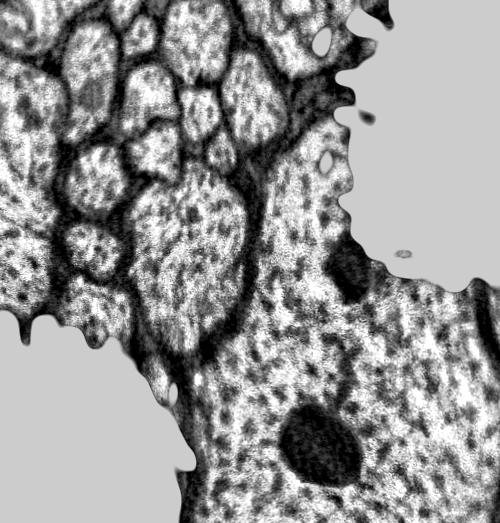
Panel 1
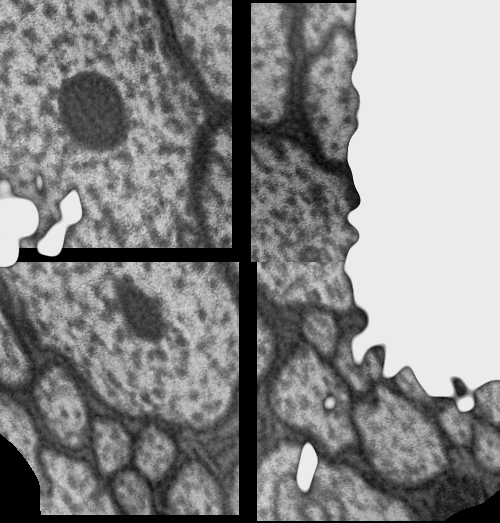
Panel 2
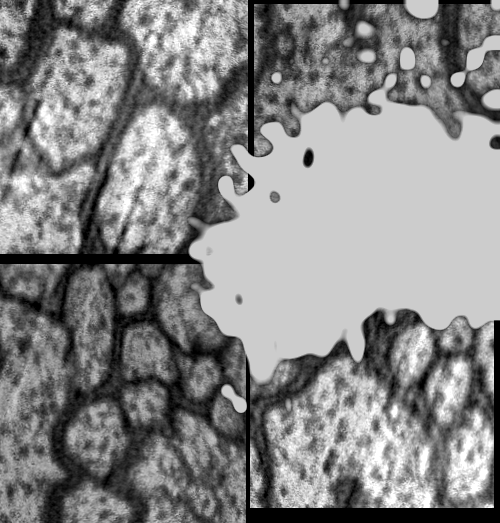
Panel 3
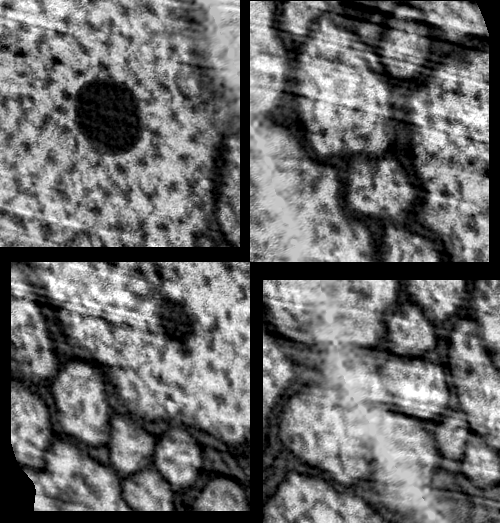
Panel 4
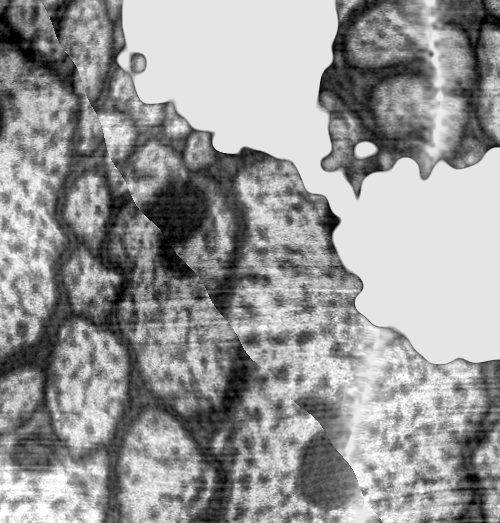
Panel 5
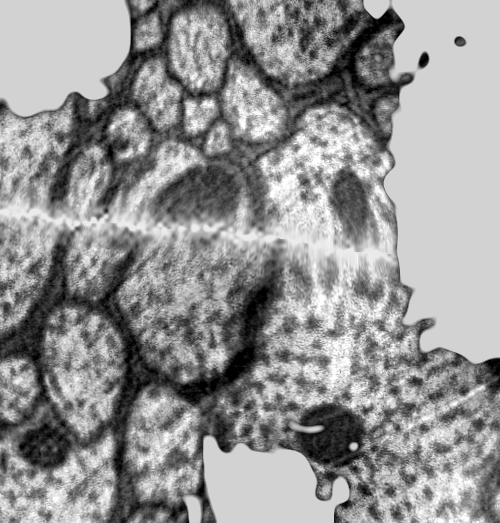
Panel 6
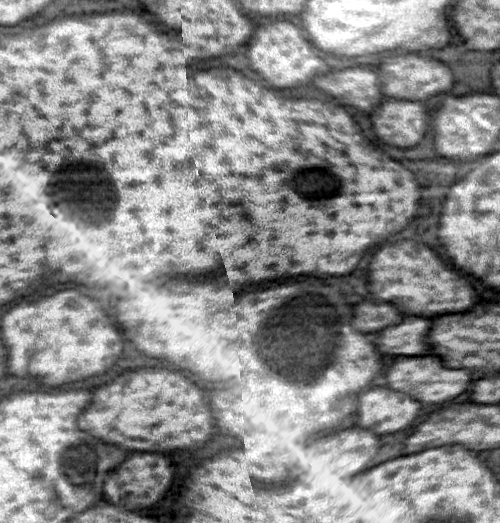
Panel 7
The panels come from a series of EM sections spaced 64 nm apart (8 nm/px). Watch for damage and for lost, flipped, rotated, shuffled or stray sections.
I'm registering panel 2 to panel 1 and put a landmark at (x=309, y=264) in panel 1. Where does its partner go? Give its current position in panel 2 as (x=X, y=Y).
(x=174, y=295)

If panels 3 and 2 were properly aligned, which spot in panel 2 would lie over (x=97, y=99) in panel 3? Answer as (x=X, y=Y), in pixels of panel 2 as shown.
(x=333, y=107)

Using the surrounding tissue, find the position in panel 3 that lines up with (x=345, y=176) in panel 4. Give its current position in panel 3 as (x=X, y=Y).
(x=108, y=17)

